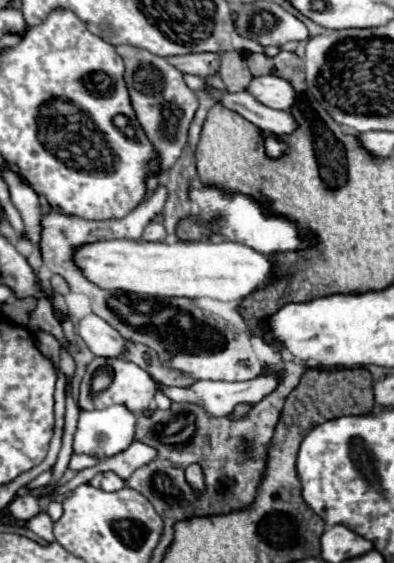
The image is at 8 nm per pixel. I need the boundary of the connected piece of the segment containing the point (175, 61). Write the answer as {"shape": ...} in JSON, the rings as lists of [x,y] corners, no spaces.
{"shape":[[[218,53],[172,55],[172,57],[168,57],[168,63],[174,65],[182,73],[192,73],[192,75],[208,77],[212,73],[218,73],[218,69],[220,69],[220,55]]]}

